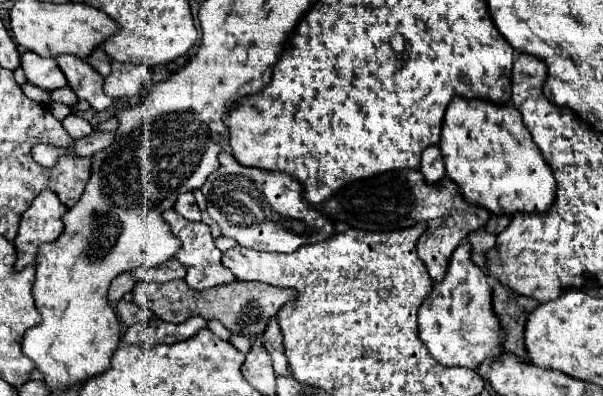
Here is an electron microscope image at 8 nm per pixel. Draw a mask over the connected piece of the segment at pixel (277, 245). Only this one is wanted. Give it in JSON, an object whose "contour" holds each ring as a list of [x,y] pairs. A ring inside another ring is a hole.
{"contour":[[[231,153],[219,155],[219,169],[211,173],[201,191],[209,201],[207,213],[219,223],[221,233],[243,247],[291,253],[305,243],[319,243],[335,235],[333,221],[303,201],[303,187],[299,181],[285,173],[267,173],[239,165]]]}

